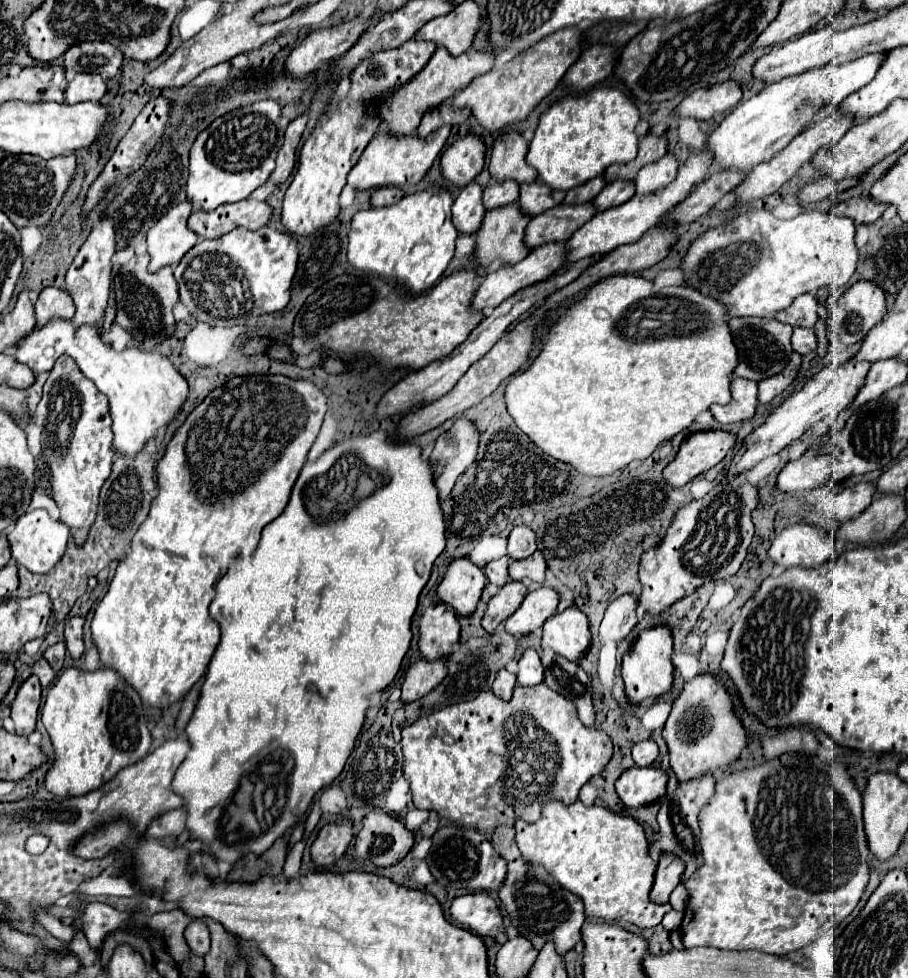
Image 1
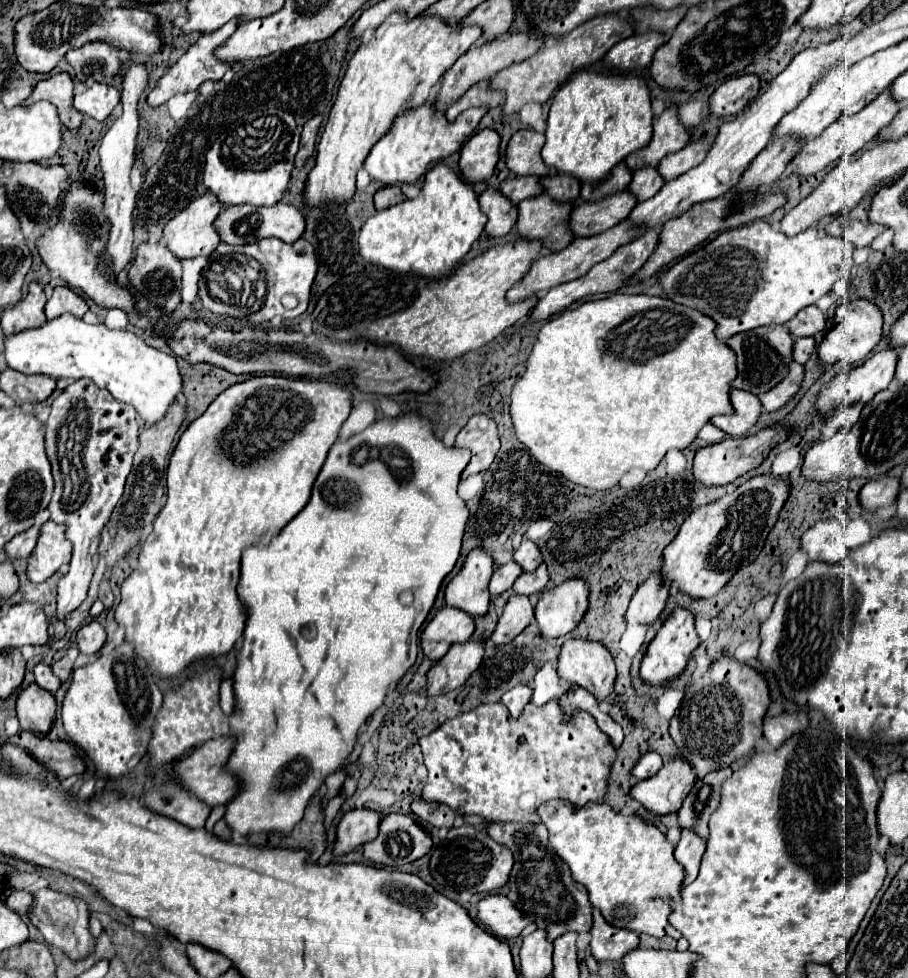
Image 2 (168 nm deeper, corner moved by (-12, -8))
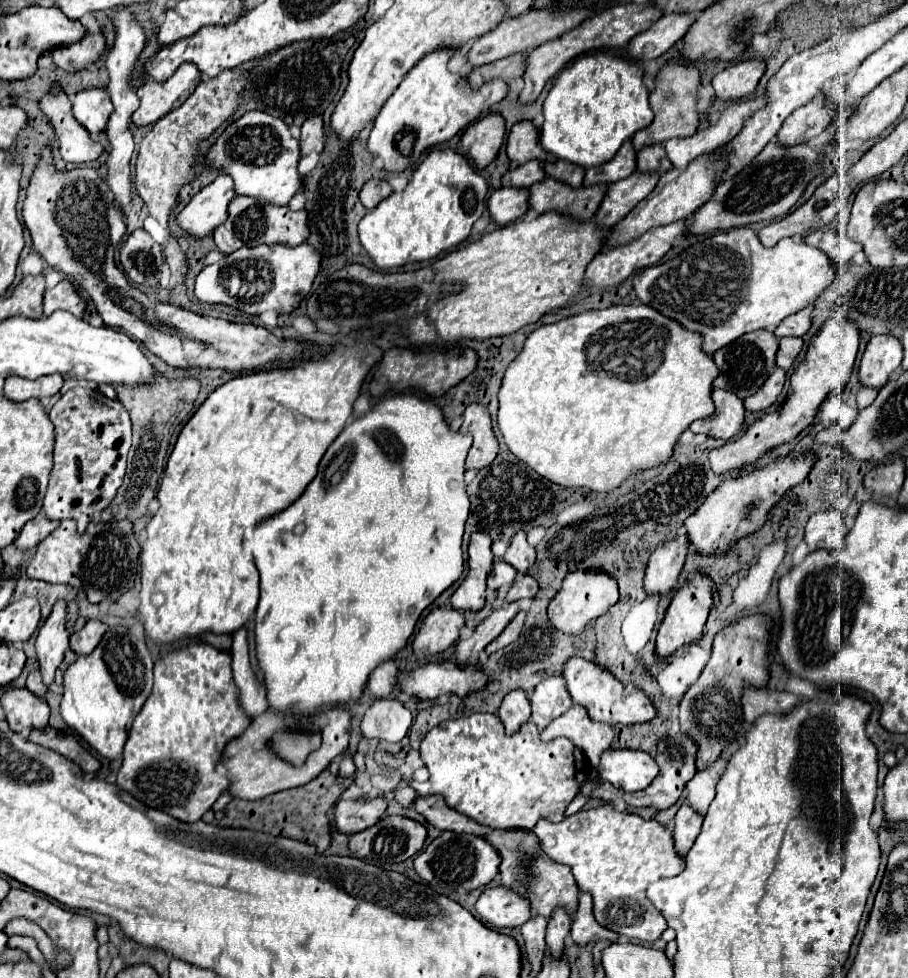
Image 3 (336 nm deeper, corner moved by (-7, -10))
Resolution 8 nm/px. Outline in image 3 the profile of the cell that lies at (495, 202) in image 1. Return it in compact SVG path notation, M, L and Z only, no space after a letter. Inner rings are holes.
M529 160L523 166L511 168L501 178L501 184L503 186L511 186L511 188L529 188L531 184L537 184L537 182L543 182L543 180L545 180L543 166L537 160Z

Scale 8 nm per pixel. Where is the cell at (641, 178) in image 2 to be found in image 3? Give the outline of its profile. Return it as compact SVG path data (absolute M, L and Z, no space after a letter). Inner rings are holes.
M655 144L653 148L643 148L639 154L637 154L637 172L667 172L671 168L671 162L667 160L665 156L665 148Z

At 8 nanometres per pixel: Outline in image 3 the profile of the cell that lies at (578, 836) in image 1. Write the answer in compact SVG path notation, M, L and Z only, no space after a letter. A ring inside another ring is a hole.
M607 804L593 810L579 810L561 822L539 820L533 828L533 834L539 838L543 850L555 862L571 866L579 888L583 892L591 892L595 918L601 926L629 938L639 938L643 942L655 942L663 934L667 922L661 916L661 912L647 900L645 890L655 880L677 876L683 870L685 862L675 852L671 832L667 832L667 828L663 828L657 820L645 820L639 814L619 812Z

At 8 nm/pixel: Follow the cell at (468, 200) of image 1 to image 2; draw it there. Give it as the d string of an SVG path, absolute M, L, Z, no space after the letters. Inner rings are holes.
M488 188L484 194L480 194L480 208L488 216L486 232L494 238L506 236L514 224L516 224L516 204L512 204L500 190Z

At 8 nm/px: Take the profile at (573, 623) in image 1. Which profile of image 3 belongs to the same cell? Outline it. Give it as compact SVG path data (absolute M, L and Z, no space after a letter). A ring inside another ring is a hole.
M571 658L563 664L561 676L565 680L565 686L573 704L581 704L589 712L591 720L607 722L607 724L637 724L637 722L647 722L655 716L655 708L643 692L635 692L627 696L623 692L623 684L597 662Z

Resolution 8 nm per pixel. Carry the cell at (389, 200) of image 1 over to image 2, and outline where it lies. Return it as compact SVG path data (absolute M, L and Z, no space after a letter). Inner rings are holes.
M396 184L394 186L386 186L386 188L380 188L374 194L374 206L376 206L376 210L384 210L388 206L394 206L394 204L402 202L402 200L406 200L406 196L402 194L400 186L396 186Z

